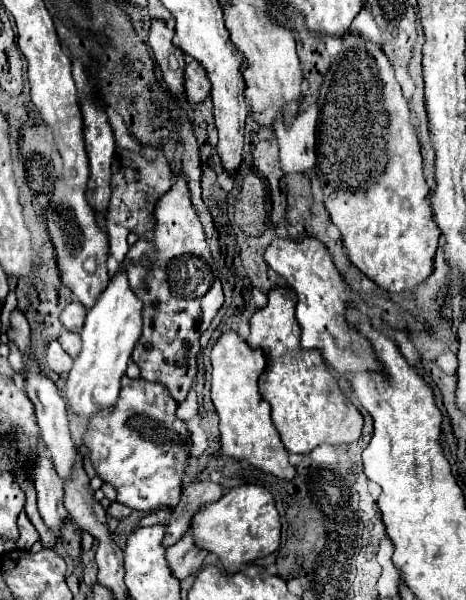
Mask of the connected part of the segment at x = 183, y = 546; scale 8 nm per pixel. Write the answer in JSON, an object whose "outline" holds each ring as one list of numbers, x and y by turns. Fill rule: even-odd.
{"outline":[[187,532,175,545,167,547,167,561,171,571,175,571,173,575,179,579,181,575,193,575,201,569,203,559,205,559,207,551,195,547,195,541,191,537,191,533]]}

